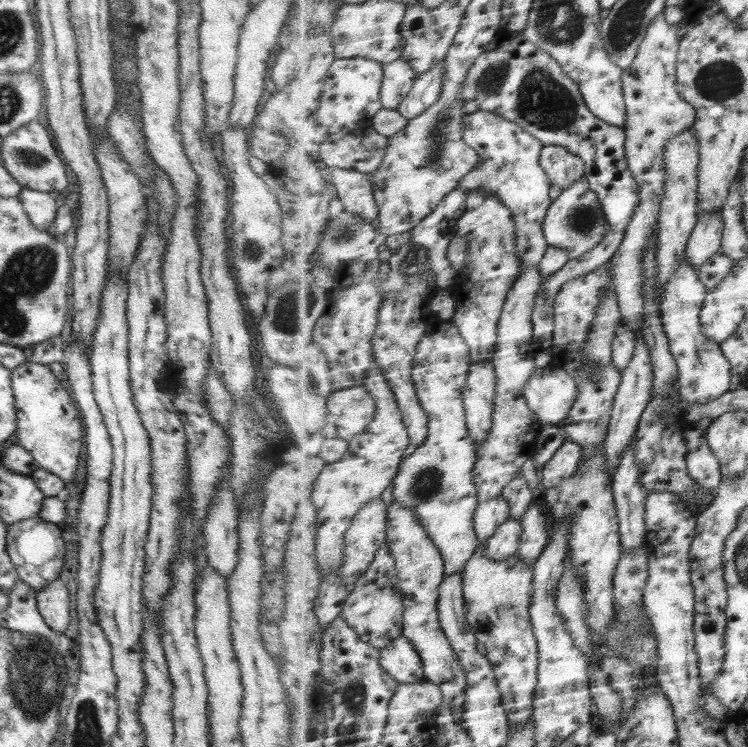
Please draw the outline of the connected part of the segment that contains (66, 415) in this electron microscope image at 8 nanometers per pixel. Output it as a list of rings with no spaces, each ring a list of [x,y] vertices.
[[[27,361],[12,369],[11,384],[16,409],[18,443],[32,455],[39,468],[61,478],[65,484],[72,482],[82,450],[82,418],[72,392],[66,384],[52,374],[49,366]]]

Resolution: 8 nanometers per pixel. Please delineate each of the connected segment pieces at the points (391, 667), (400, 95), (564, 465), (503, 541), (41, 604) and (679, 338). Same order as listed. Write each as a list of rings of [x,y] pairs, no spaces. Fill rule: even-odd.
[[[406,636],[382,651],[382,666],[399,684],[414,684],[426,678],[423,655]]]
[[[404,58],[385,65],[382,102],[386,108],[396,110],[414,88],[419,74],[413,64]]]
[[[572,440],[564,443],[554,458],[541,470],[543,491],[554,490],[575,475],[583,462],[583,456],[583,446],[580,443]]]
[[[519,518],[507,520],[498,532],[487,542],[486,556],[492,560],[504,562],[517,554],[523,541],[525,528]]]
[[[58,577],[35,593],[37,607],[46,624],[56,633],[65,635],[70,622],[70,594],[66,583]]]
[[[685,256],[683,266],[662,292],[663,325],[671,342],[672,355],[680,368],[681,398],[689,405],[714,403],[732,387],[732,364],[726,358],[723,346],[716,339],[711,339],[703,329],[702,314],[709,293],[700,271],[691,265],[689,256]]]

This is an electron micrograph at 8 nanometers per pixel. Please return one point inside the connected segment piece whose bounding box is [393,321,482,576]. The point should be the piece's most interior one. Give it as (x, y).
(437, 481)

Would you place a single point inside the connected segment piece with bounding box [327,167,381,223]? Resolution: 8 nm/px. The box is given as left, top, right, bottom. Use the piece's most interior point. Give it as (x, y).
(355, 188)

